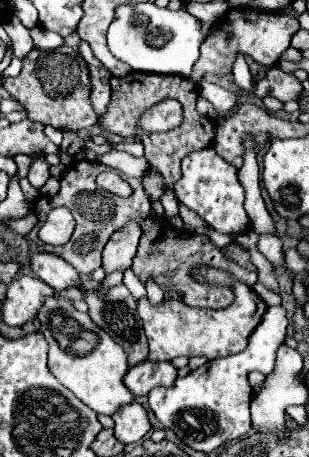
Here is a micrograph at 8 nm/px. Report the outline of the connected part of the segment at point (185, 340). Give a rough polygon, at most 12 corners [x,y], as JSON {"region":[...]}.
{"region":[[138,301],[150,361],[240,353],[267,306]]}

